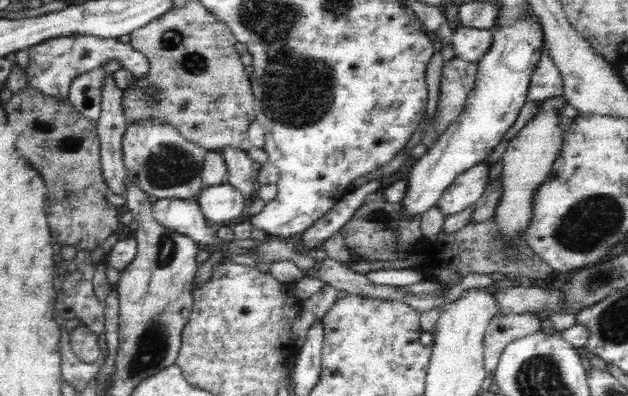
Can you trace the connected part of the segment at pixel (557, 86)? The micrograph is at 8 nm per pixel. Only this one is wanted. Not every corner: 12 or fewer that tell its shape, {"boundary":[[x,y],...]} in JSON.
{"boundary":[[542,46],[531,75],[527,101],[563,94],[563,79]]}

